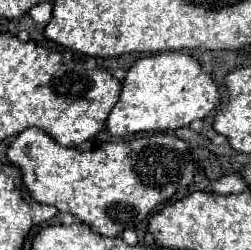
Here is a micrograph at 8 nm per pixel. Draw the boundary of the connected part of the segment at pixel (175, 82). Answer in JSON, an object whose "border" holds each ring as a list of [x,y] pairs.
{"border":[[[161,52],[139,58],[123,80],[119,102],[107,118],[107,130],[113,136],[135,132],[163,132],[189,126],[193,120],[205,118],[221,102],[221,94],[213,78],[203,72],[201,64],[187,52]]]}

